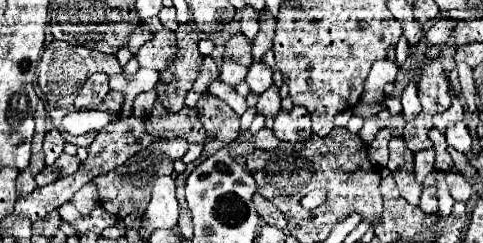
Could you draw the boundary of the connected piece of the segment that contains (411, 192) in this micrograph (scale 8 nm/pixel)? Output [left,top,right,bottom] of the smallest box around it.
[388,137,422,205]

